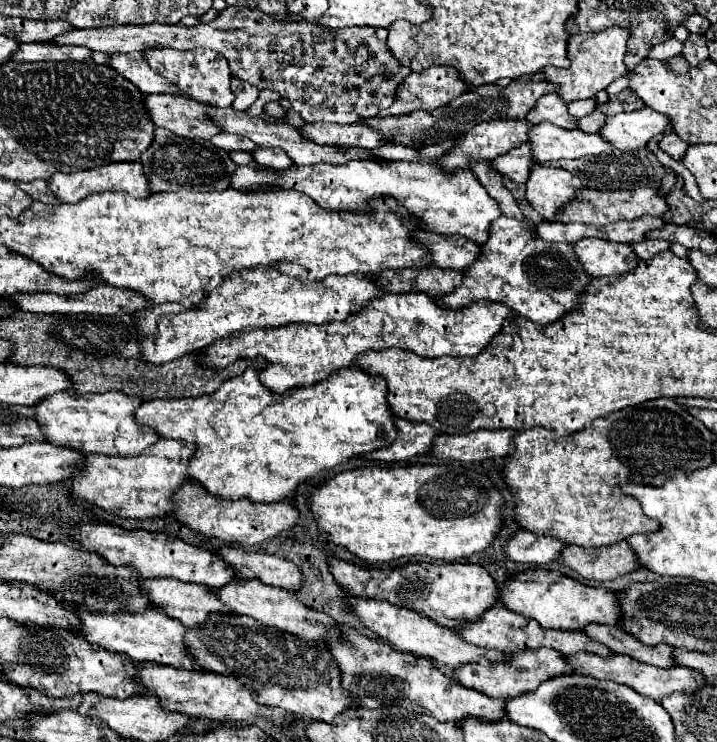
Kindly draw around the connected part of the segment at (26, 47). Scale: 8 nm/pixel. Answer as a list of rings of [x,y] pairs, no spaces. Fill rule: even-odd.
[[[22,43],[20,51],[16,51],[14,61],[66,61],[66,59],[88,59],[92,55],[90,49],[84,47],[66,47],[52,43]]]

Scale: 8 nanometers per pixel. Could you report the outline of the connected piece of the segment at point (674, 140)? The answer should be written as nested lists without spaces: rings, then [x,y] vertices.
[[[670,133],[670,135],[666,135],[662,141],[660,141],[660,147],[662,147],[662,151],[666,151],[672,159],[676,159],[676,161],[680,161],[680,157],[686,153],[686,149],[688,149],[688,145],[678,137],[678,135],[674,135],[674,133]]]

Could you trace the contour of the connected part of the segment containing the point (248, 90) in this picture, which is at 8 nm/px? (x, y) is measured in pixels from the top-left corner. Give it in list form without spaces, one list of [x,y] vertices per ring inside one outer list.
[[[232,79],[232,93],[234,93],[234,103],[232,107],[238,109],[238,111],[246,111],[258,97],[258,89],[244,83],[244,81],[238,81],[238,79]]]

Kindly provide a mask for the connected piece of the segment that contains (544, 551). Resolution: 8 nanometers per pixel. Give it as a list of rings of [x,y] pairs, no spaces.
[[[518,531],[508,545],[504,547],[508,559],[518,563],[530,563],[530,565],[544,565],[550,561],[556,561],[566,545],[562,541],[556,541],[552,537],[536,535],[530,531]]]

